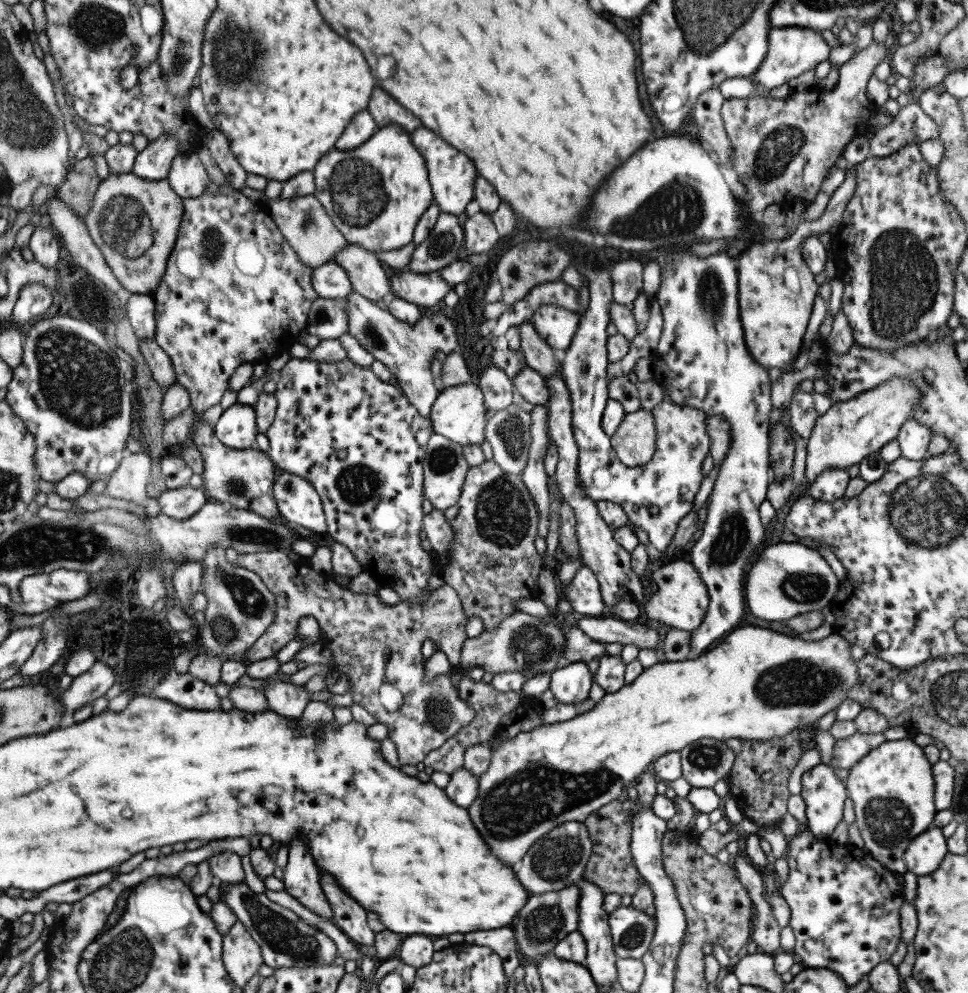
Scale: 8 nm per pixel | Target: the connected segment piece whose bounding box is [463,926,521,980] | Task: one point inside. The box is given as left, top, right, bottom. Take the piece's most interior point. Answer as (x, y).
(501, 941)

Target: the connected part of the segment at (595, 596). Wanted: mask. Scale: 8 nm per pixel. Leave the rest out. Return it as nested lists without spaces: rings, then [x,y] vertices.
[[[583,565],[564,588],[564,598],[577,614],[584,617],[605,615],[605,606],[594,574]]]

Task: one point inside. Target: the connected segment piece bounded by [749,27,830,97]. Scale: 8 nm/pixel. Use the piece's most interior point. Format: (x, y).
(791, 50)

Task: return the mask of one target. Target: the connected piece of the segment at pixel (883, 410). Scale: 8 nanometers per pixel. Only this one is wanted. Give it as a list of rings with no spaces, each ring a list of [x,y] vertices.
[[[894,376],[849,400],[832,403],[825,414],[818,416],[810,435],[805,439],[804,477],[808,484],[816,480],[820,472],[857,464],[893,440],[903,422],[911,419],[919,395],[916,384],[910,378]]]

